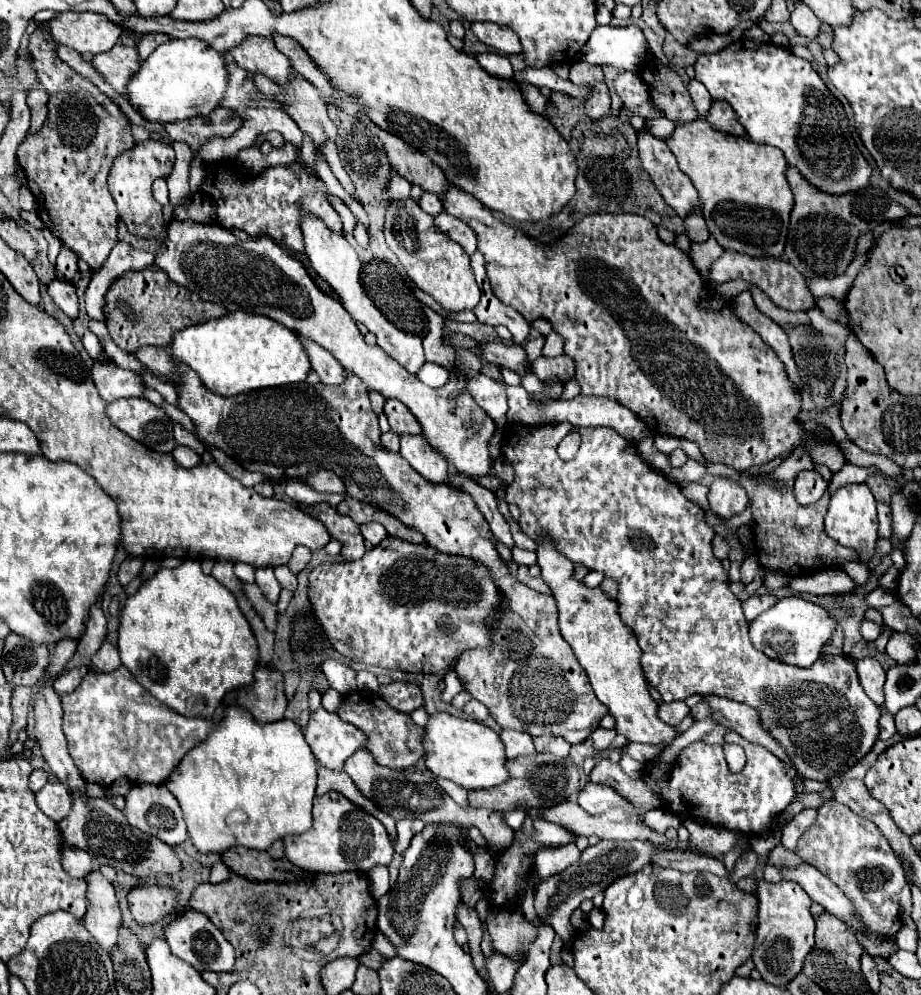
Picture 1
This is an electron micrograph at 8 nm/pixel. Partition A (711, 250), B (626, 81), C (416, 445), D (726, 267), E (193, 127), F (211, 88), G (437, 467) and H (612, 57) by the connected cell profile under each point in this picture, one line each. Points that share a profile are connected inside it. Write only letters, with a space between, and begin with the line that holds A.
A
B
C G
D
E
F
H

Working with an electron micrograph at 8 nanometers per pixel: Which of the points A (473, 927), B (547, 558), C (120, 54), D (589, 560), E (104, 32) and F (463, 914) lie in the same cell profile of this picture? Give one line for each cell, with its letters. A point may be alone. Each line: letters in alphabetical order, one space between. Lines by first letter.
A F
B
C
D
E

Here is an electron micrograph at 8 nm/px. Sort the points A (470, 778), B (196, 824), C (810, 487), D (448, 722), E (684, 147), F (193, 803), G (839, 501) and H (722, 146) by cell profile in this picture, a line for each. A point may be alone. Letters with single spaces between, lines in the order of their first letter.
A D
B F
C
E H
G

